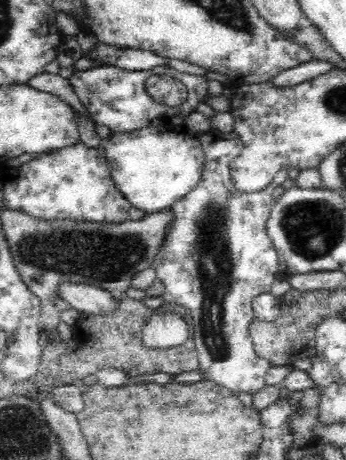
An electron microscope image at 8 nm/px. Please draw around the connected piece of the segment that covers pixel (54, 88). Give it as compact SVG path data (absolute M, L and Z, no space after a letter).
M45 72L31 78L27 83L31 88L49 92L50 94L61 98L63 102L67 102L73 110L77 111L77 113L83 117L90 117L90 113L81 104L81 101L79 101L79 98L75 95L73 88L70 87L69 79L66 80L59 74L49 74Z

